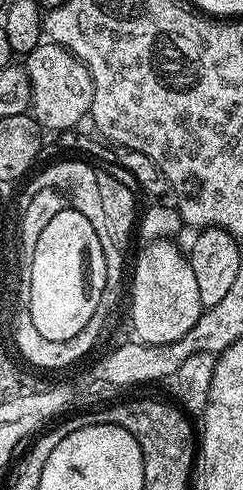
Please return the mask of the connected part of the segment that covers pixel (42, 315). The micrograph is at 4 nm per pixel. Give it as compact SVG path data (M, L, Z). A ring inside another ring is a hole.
M67 209L48 221L36 244L32 258L31 301L32 325L52 341L68 341L76 337L100 302L102 283L106 280L104 249L100 245L92 221L84 213Z

